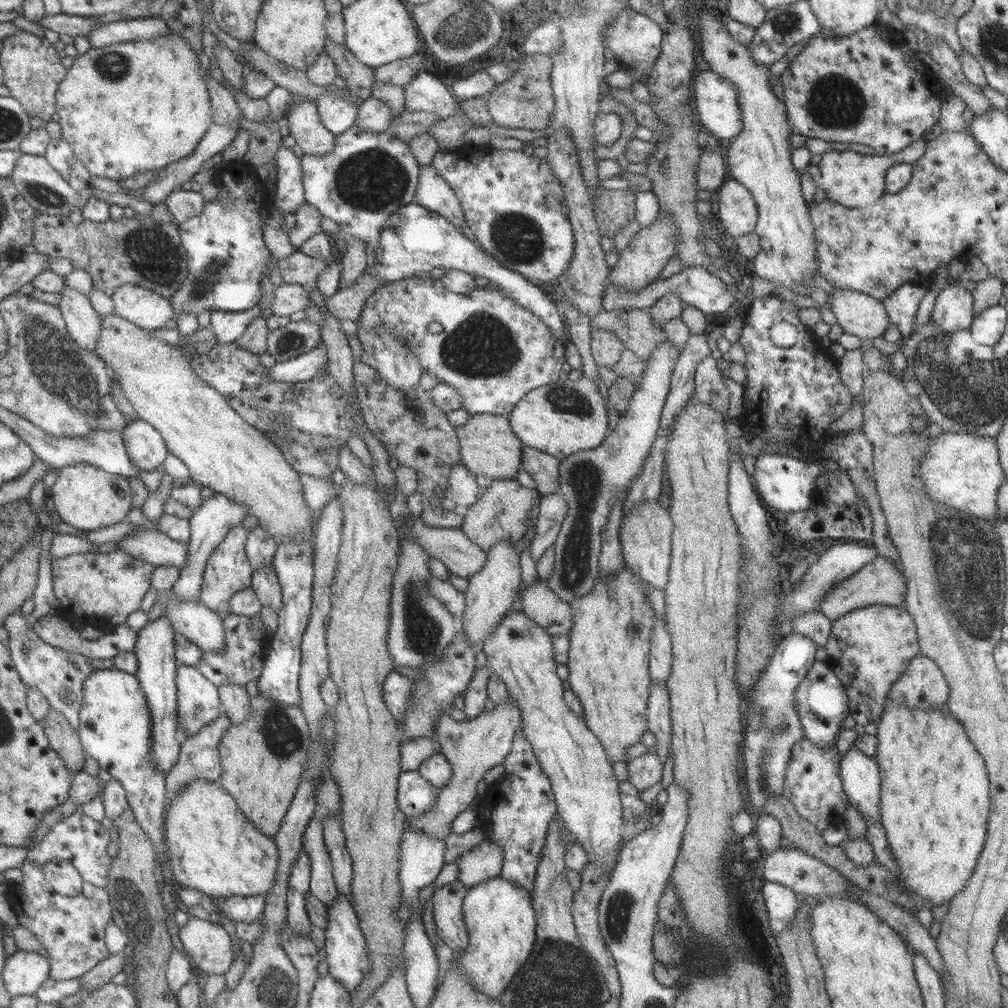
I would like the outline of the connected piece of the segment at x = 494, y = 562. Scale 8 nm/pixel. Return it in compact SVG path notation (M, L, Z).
M497 541L486 550L483 566L467 578L468 587L465 595L465 611L458 627L468 636L470 643L479 649L482 640L501 622L507 612L511 612L511 604L520 590L521 576L519 575L519 555L509 541Z

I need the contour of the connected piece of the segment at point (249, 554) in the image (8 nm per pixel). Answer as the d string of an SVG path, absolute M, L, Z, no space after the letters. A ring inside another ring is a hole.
M259 526L246 534L244 551L253 571L259 567L271 567L276 548L275 541Z

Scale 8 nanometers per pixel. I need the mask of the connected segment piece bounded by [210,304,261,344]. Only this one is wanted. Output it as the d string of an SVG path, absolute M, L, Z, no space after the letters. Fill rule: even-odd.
M259 305L252 306L240 313L211 311L210 324L219 344L231 344L239 335L243 334L245 327L257 316L261 310Z

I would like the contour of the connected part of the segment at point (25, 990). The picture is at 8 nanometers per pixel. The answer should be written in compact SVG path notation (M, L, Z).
M18 951L8 958L4 983L12 996L37 994L41 984L51 978L51 963L47 956L35 952Z

